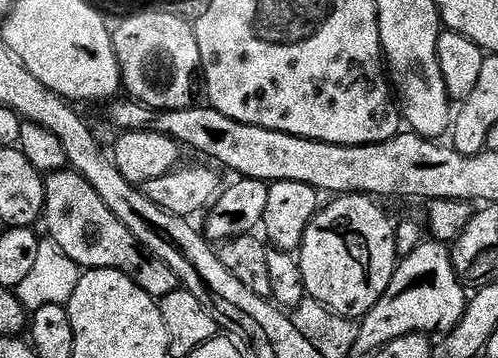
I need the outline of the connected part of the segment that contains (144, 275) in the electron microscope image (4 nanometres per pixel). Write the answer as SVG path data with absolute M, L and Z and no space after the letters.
M68 167L56 173L46 174L43 182L45 187L45 203L43 204L42 220L47 221L46 231L61 249L83 271L89 269L116 269L124 273L141 291L156 299L162 299L173 291L181 288L177 279L177 271L164 263L105 207L105 199L93 191L93 187L80 173Z

